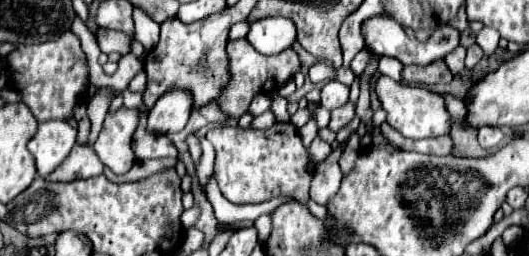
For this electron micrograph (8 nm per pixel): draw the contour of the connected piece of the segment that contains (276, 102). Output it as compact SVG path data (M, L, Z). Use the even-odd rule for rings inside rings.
M274 92L274 94L268 94L268 96L272 98L272 112L274 112L276 120L288 122L288 120L290 120L290 114L288 114L288 110L286 110L288 100L286 100L286 98L280 98L276 92Z

